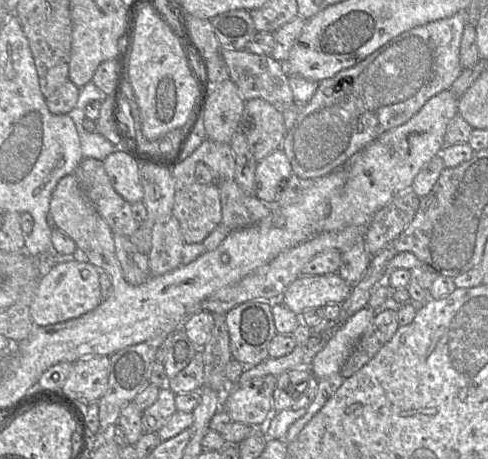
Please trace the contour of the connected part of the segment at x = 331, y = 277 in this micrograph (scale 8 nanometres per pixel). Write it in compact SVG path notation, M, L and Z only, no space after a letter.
M338 273L315 276L299 276L283 292L280 302L300 316L311 308L328 304L342 304L349 296L352 286Z

